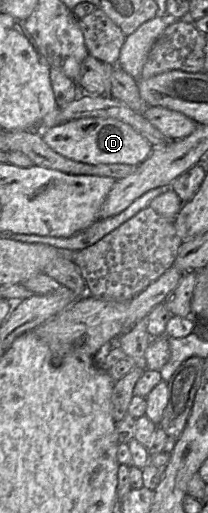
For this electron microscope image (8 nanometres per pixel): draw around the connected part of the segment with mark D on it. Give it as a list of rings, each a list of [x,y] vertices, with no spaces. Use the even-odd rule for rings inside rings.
[[[81,118],[41,131],[44,142],[58,154],[76,162],[90,165],[139,165],[153,150],[147,139],[130,125],[114,118]]]

